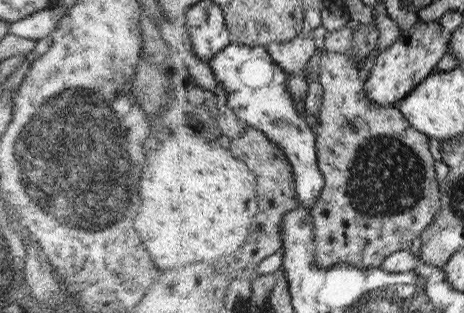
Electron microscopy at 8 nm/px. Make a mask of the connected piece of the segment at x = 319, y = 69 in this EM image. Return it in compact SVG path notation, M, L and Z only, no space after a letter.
M318 52L311 62L307 65L305 76L310 81L319 79L325 87L324 105L322 115L319 118L319 137L318 153L321 170L326 178L326 185L317 199L312 212L316 224L316 243L318 244L318 254L316 254L316 265L318 267L336 267L336 266L358 266L362 269L383 268L386 260L396 252L410 249L413 242L422 236L423 230L433 222L433 216L439 212L439 200L442 200L442 194L439 194L440 188L437 188L435 180L435 170L433 170L433 158L429 154L429 138L426 133L415 128L411 121L406 118L398 105L378 104L369 99L367 95L367 84L362 80L361 67L355 62L350 52L338 54L335 52Z

